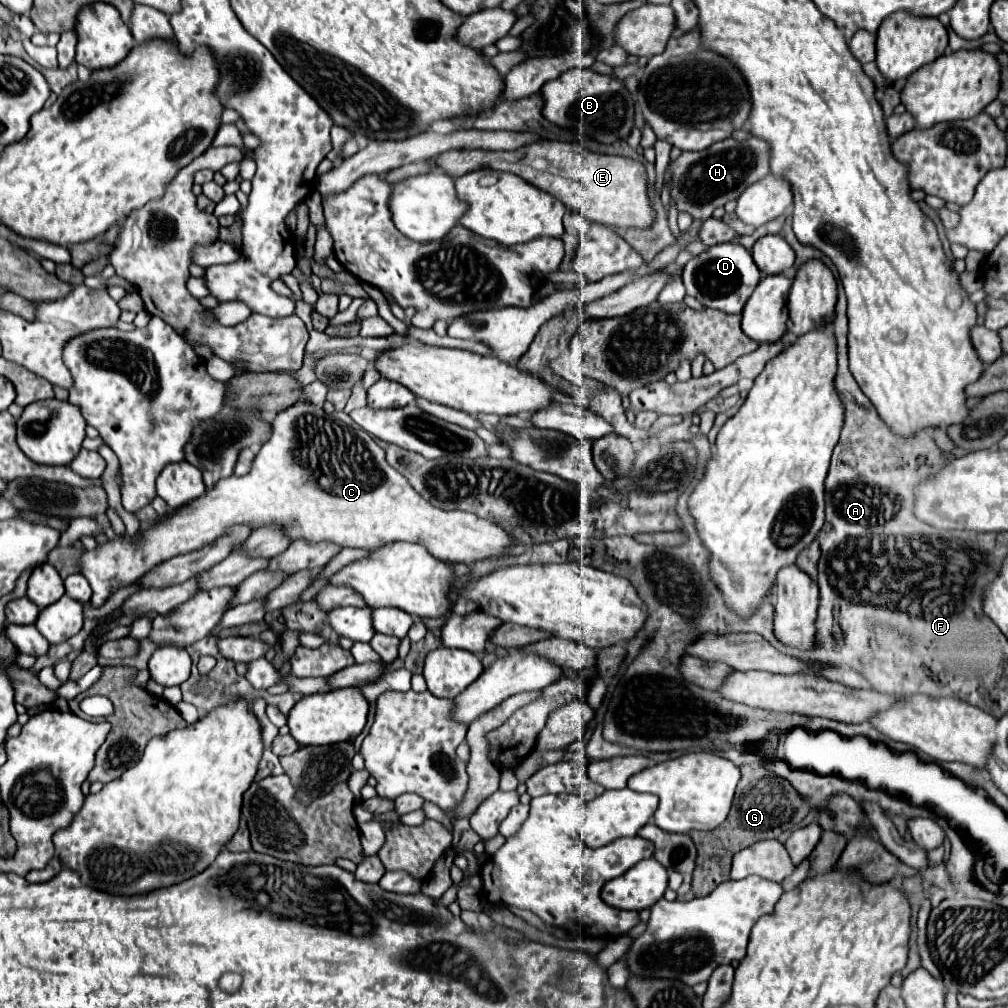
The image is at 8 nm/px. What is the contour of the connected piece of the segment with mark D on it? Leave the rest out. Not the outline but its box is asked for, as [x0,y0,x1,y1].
[684,243,760,313]

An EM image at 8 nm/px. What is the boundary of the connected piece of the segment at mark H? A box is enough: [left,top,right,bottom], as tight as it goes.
[670,137,770,219]

